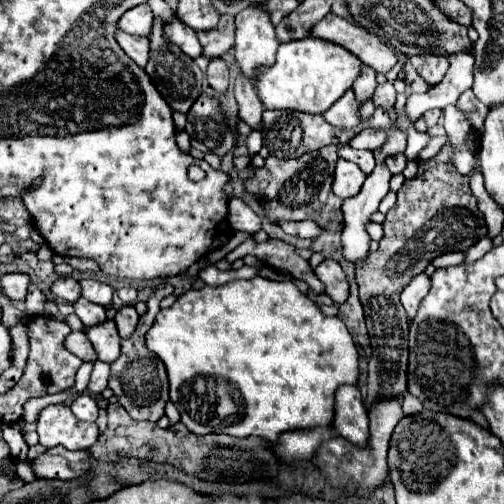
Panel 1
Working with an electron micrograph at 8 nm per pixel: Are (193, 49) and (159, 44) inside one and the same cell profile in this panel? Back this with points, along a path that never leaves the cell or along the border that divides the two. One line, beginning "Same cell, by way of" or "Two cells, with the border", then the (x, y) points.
Two cells, with the border (169, 21), (169, 24), (166, 24), (165, 27), (165, 35), (171, 41), (174, 41), (174, 44), (177, 44), (182, 49), (182, 52), (196, 60)

